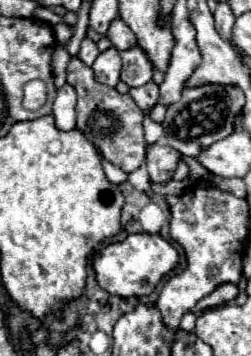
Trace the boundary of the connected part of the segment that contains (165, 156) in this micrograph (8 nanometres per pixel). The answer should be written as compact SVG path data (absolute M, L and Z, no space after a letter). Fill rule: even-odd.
M147 145L147 157L145 157L145 167L149 171L149 177L153 183L163 183L163 181L169 181L171 175L175 173L177 169L177 163L179 163L181 155L167 147L167 145Z

